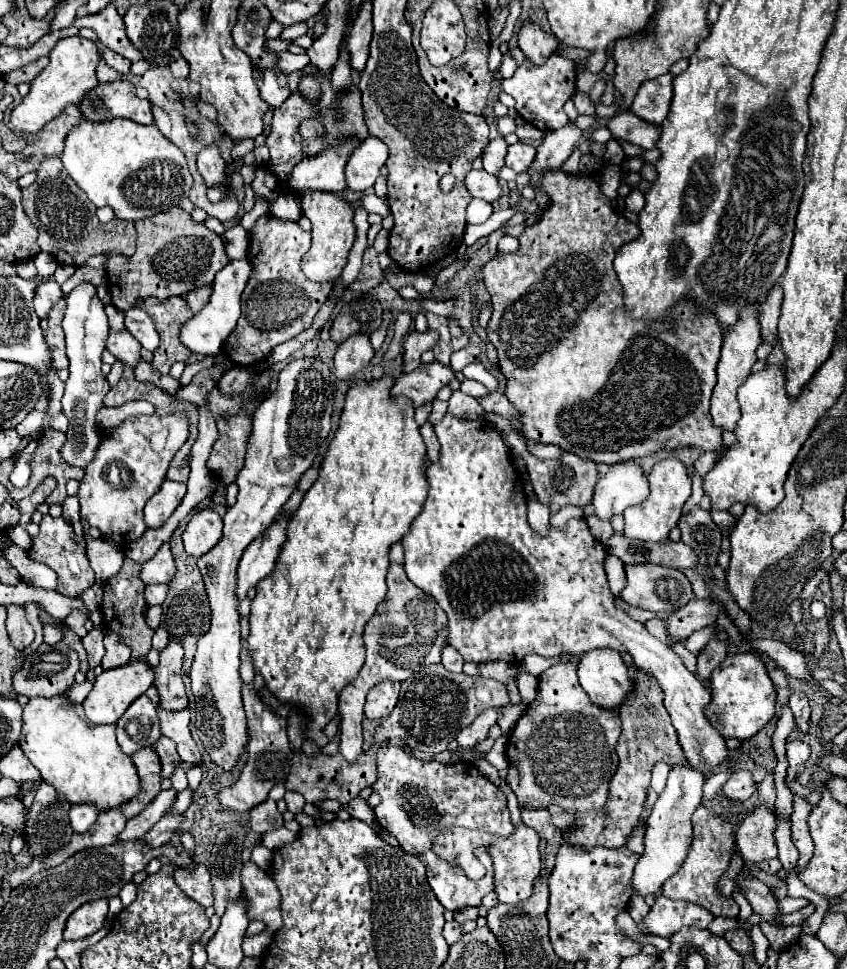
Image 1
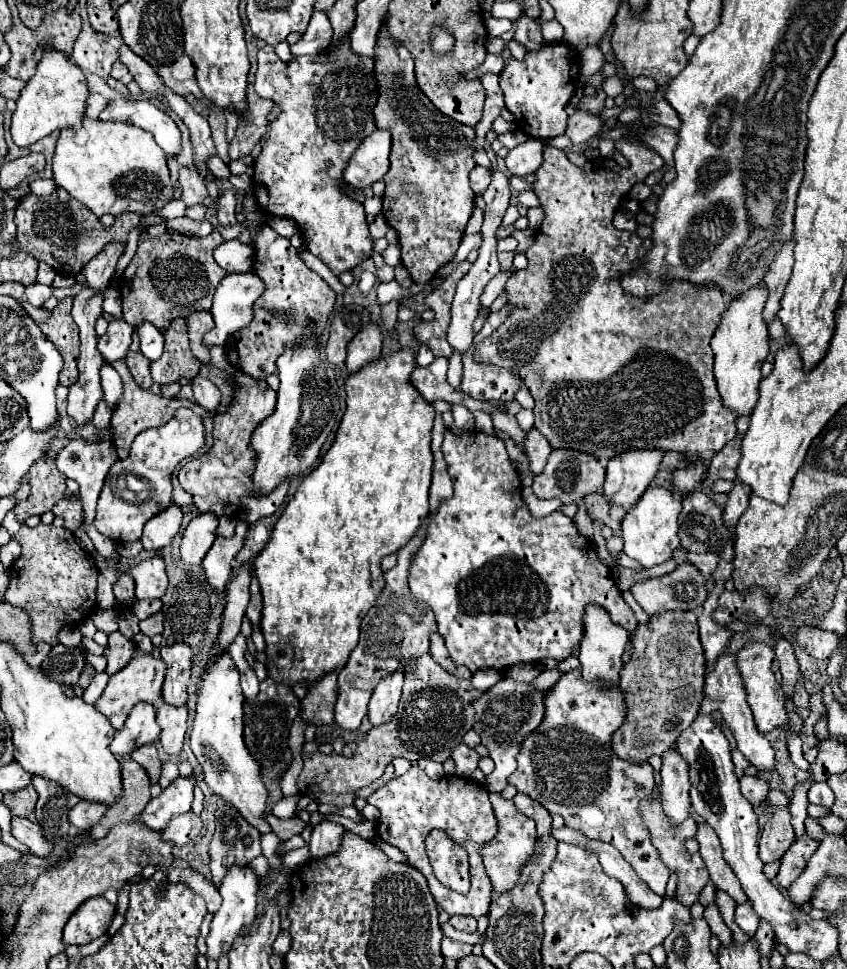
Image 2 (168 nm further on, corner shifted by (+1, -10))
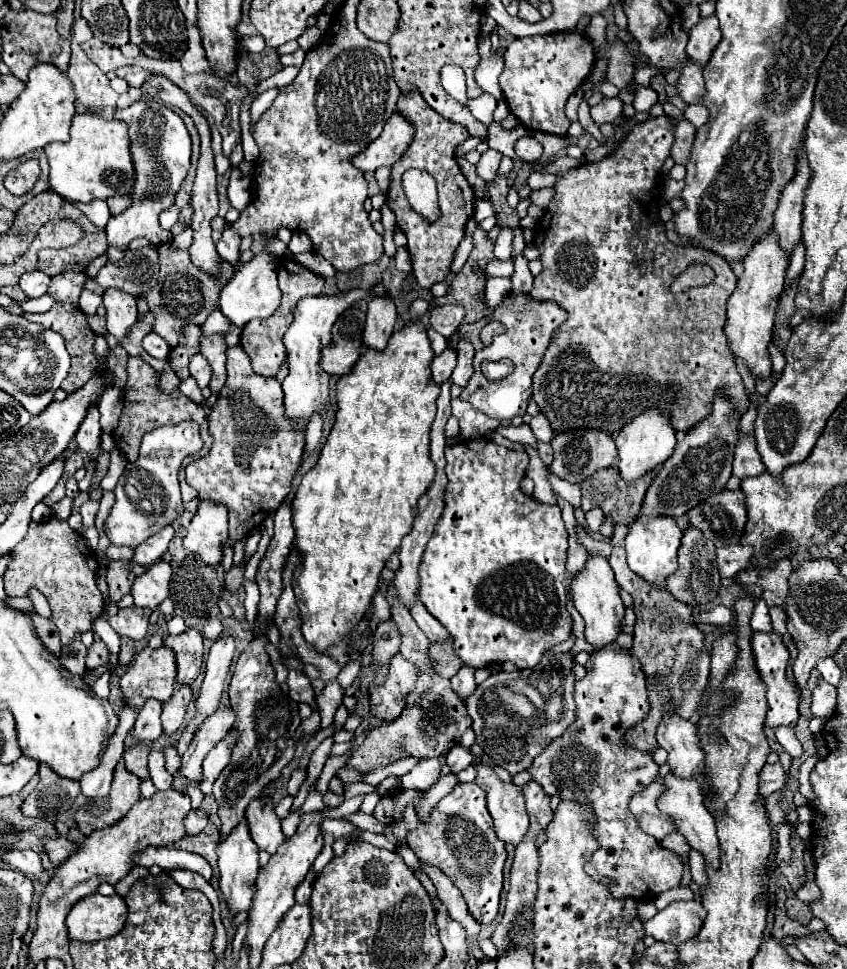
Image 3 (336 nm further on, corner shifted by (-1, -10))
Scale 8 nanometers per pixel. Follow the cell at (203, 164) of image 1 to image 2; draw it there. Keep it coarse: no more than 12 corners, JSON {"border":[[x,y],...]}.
{"border":[[222,191],[218,199],[218,223],[236,223],[236,199],[232,191]]}

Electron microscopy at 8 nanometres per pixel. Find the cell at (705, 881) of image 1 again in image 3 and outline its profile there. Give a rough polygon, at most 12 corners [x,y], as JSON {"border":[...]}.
{"border":[[662,777],[634,795],[630,811],[640,829],[658,841],[676,833],[658,807]]}

